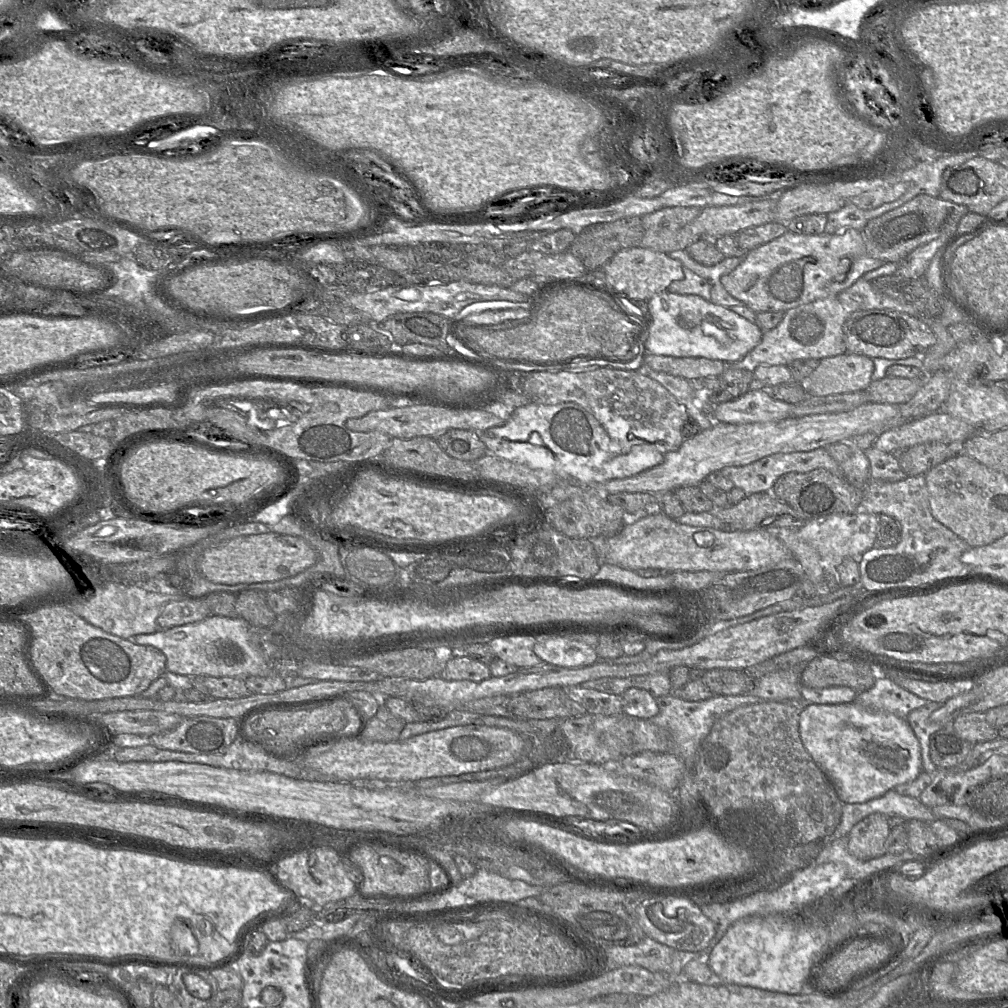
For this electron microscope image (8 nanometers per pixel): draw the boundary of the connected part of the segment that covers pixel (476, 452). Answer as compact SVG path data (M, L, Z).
M448 429L436 441L446 454L463 461L475 462L487 453L480 433L474 430Z

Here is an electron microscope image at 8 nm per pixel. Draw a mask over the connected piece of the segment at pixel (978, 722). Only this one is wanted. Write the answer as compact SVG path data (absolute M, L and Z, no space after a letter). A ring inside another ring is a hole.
M983 712L963 713L953 722L955 734L975 745L991 741L999 736L999 729L991 726Z

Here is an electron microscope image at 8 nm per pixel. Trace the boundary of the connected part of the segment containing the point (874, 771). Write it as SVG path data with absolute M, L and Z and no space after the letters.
M855 702L835 705L810 704L801 709L799 716L799 733L806 751L828 777L843 803L865 803L874 798L881 797L887 791L894 790L899 784L912 782L923 771L921 748L913 729L906 720L900 719L888 712L867 709Z

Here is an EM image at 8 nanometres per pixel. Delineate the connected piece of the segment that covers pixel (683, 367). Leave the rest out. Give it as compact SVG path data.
M647 354L645 365L654 371L682 377L688 381L720 376L728 362L703 357L673 357Z

